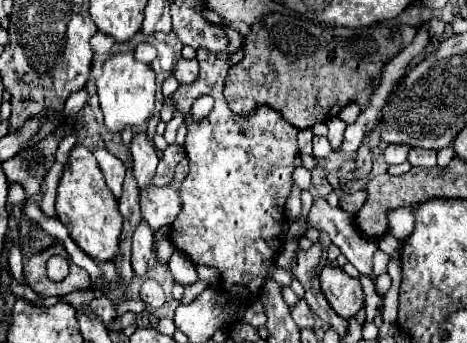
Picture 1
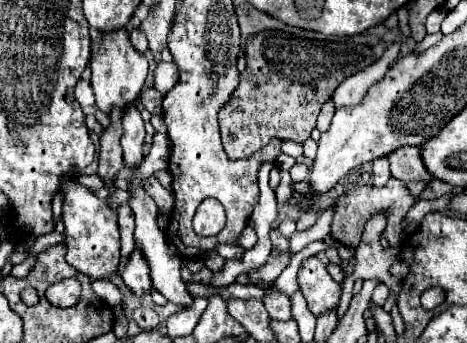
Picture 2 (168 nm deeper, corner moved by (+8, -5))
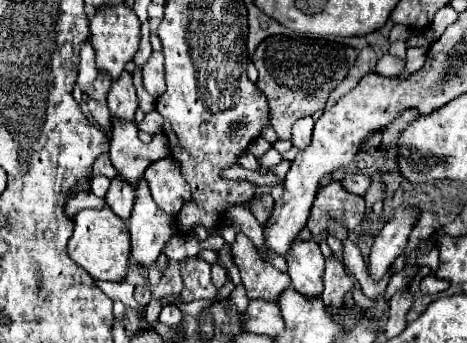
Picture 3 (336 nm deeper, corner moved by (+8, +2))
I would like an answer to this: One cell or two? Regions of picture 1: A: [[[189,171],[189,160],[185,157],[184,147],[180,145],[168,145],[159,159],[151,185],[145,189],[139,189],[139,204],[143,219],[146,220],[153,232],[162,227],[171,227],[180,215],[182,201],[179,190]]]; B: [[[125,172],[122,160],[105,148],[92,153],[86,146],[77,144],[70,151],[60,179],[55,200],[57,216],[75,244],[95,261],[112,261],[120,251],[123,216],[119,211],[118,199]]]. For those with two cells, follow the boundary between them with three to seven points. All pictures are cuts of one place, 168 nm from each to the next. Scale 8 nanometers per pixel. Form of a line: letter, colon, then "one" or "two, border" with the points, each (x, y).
A: two, border (185, 157), (174, 168), (173, 175), (166, 185), (151, 185)
B: two, border (93, 153), (107, 187), (117, 199)

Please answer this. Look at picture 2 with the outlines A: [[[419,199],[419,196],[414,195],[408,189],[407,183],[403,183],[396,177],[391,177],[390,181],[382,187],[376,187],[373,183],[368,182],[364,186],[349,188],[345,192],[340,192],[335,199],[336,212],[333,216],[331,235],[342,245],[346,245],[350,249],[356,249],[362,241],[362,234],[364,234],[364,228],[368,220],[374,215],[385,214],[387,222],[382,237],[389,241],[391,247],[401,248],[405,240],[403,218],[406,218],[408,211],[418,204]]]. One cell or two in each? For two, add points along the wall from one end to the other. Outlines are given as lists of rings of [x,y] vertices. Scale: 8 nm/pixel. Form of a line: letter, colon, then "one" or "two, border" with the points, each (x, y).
A: one

